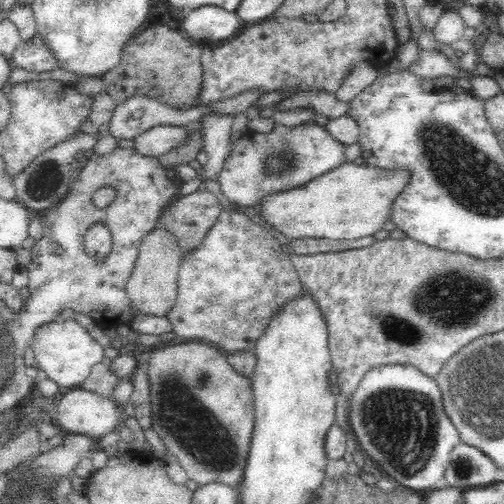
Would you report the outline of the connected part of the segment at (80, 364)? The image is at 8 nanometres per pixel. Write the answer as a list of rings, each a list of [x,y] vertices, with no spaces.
[[[74,317],[70,320],[54,320],[41,324],[36,328],[30,345],[36,355],[37,367],[44,370],[47,378],[60,387],[80,386],[88,378],[91,369],[106,358],[104,347],[92,339],[88,331]]]

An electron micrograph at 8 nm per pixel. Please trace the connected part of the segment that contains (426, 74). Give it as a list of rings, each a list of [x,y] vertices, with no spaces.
[[[436,48],[420,50],[419,59],[408,69],[422,80],[450,76],[459,78],[459,69],[455,68],[444,53]]]

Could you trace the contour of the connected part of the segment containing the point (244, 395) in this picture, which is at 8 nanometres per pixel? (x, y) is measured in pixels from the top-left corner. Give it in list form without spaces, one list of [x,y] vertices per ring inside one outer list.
[[[188,342],[153,349],[151,354],[147,369],[151,429],[162,438],[168,454],[177,458],[188,478],[196,481],[199,487],[208,483],[222,483],[238,489],[247,463],[255,419],[251,379],[236,372],[228,363],[226,353],[209,343]]]

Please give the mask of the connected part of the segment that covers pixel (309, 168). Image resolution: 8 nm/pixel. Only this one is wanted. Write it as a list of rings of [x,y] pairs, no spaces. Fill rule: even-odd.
[[[312,121],[295,128],[276,125],[266,134],[246,131],[232,147],[217,180],[230,202],[256,208],[262,197],[298,188],[344,163],[346,146],[336,141],[326,131],[326,126],[318,126]]]

